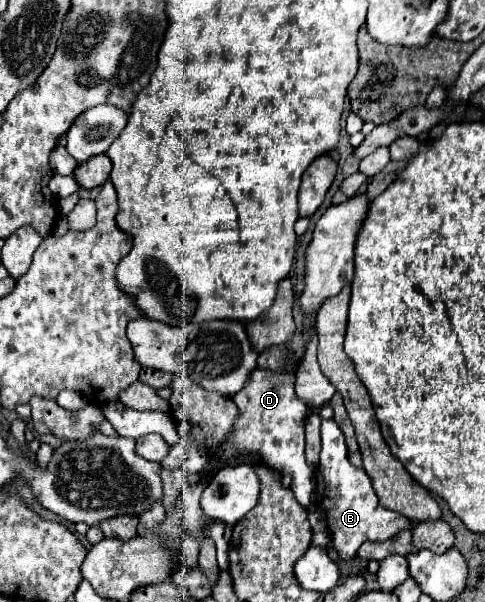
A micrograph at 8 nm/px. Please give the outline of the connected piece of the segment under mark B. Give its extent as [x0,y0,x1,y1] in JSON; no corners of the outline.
[316,420,410,560]

